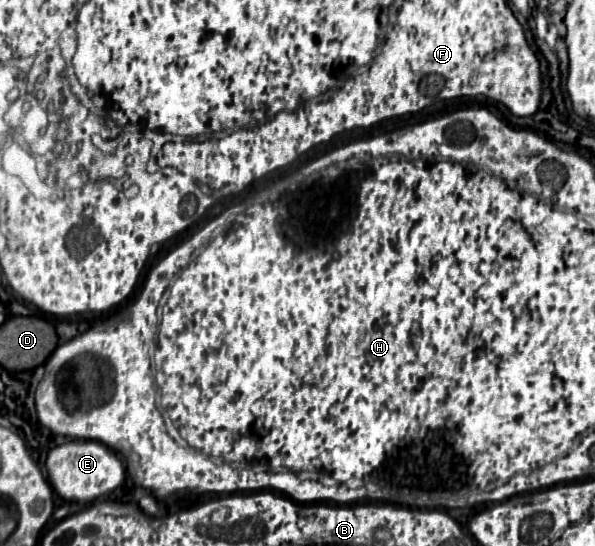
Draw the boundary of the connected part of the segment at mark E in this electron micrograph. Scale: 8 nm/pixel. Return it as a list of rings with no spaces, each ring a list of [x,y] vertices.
[[[72,439],[64,445],[54,447],[46,459],[46,471],[54,491],[68,503],[94,501],[100,495],[118,489],[128,477],[128,471],[118,453],[108,445],[92,439]]]

